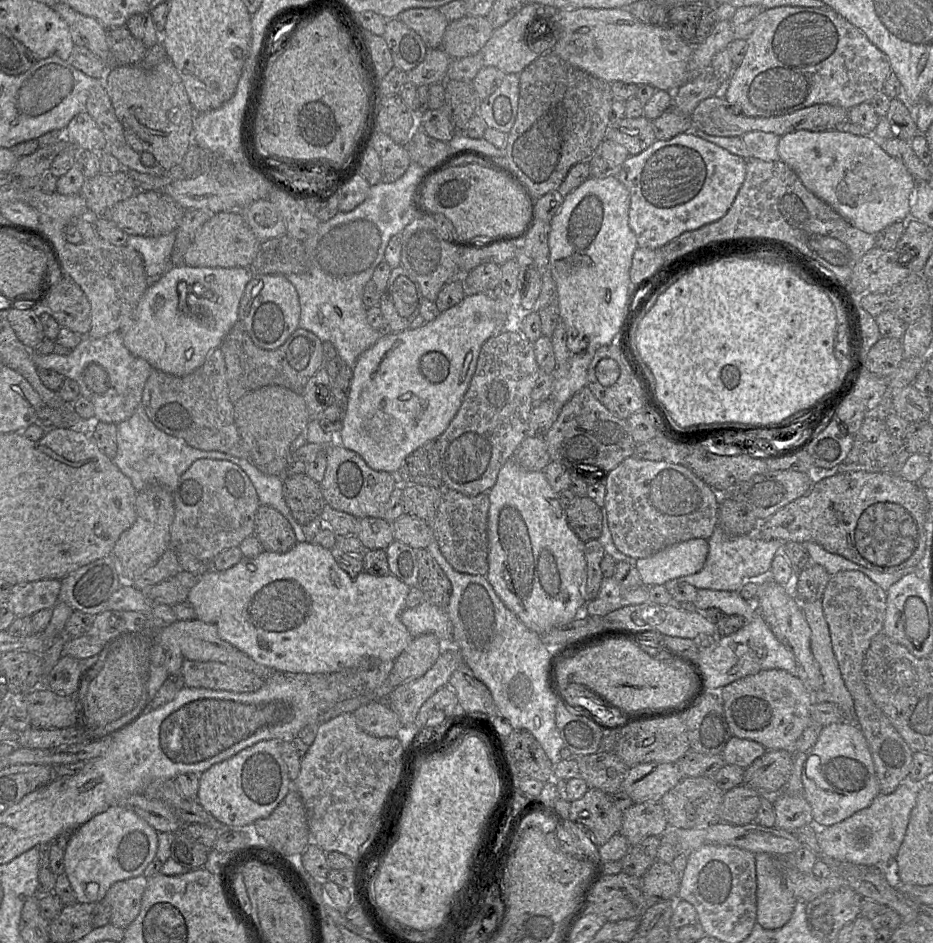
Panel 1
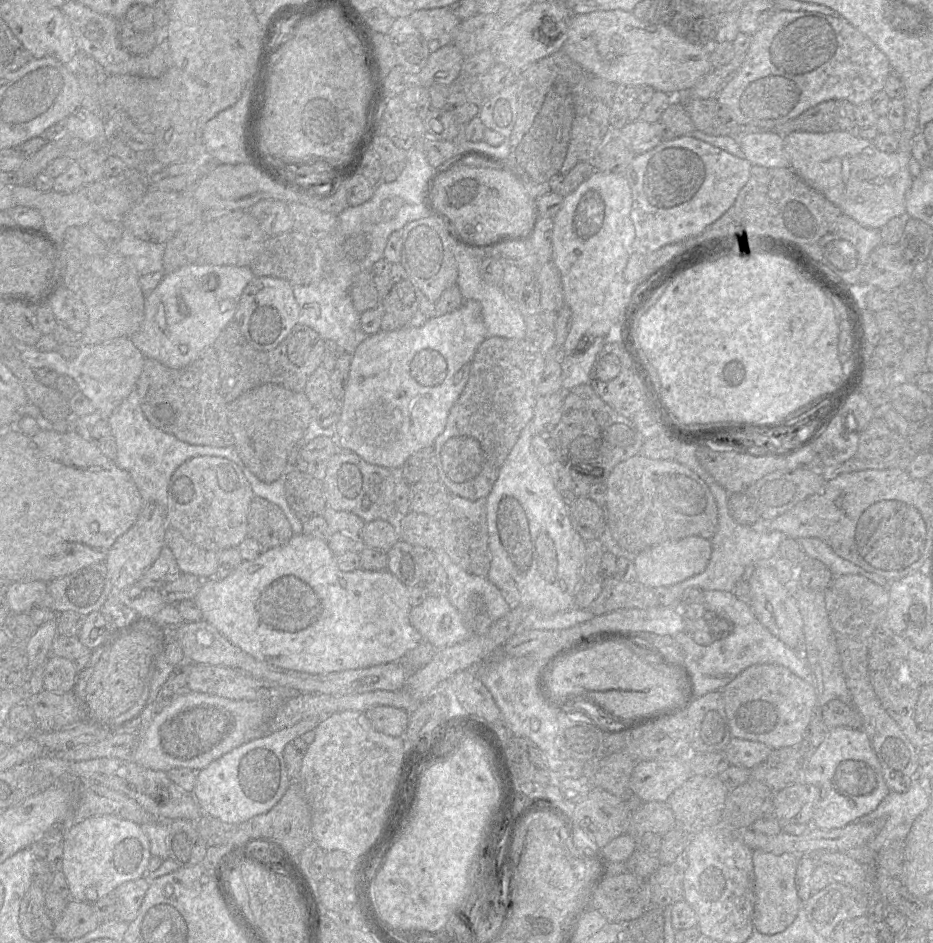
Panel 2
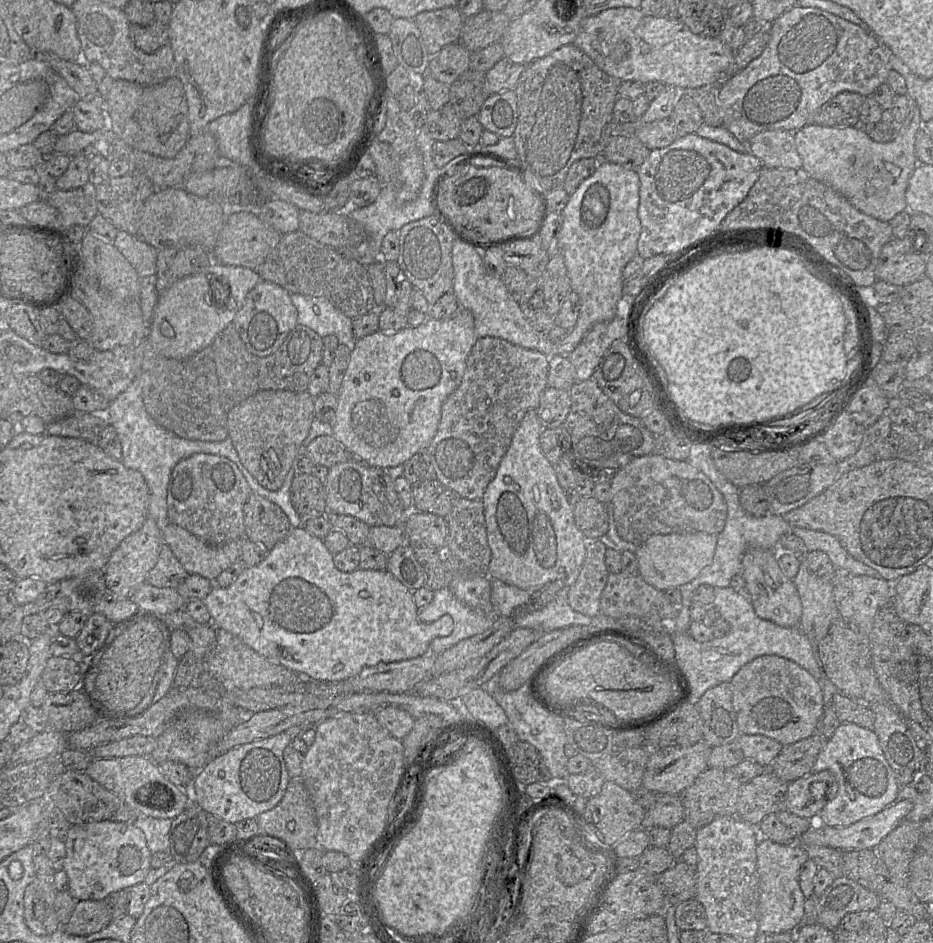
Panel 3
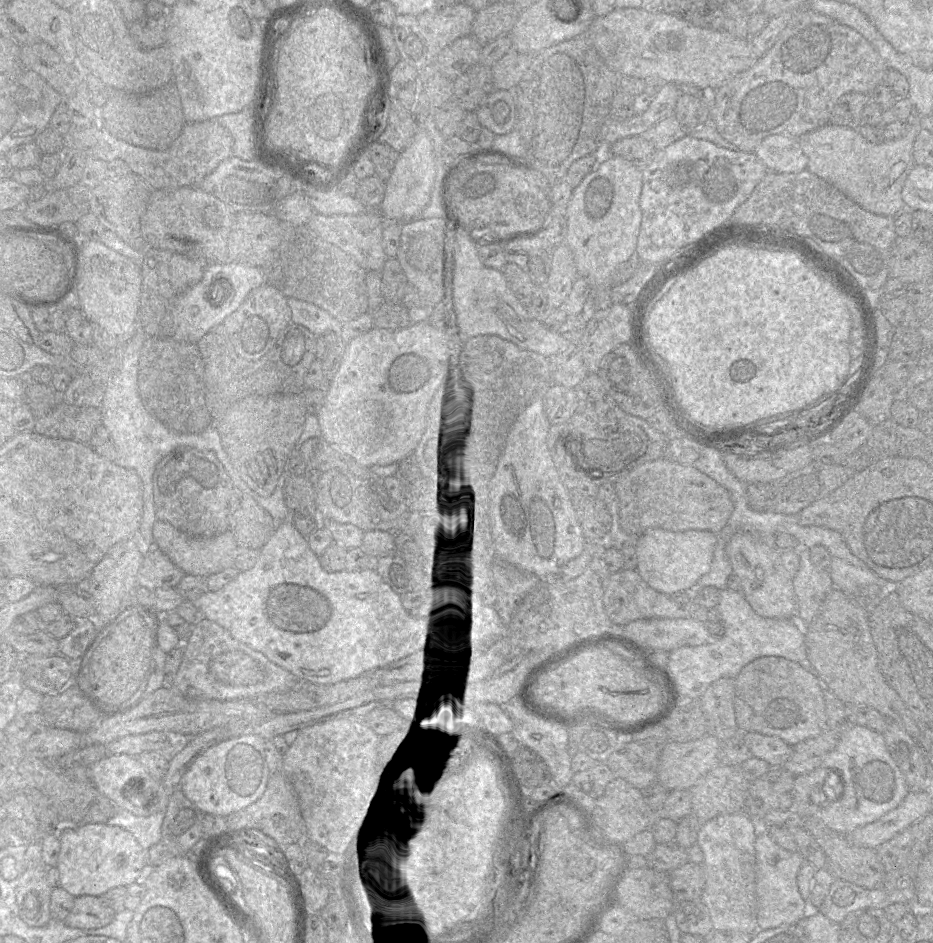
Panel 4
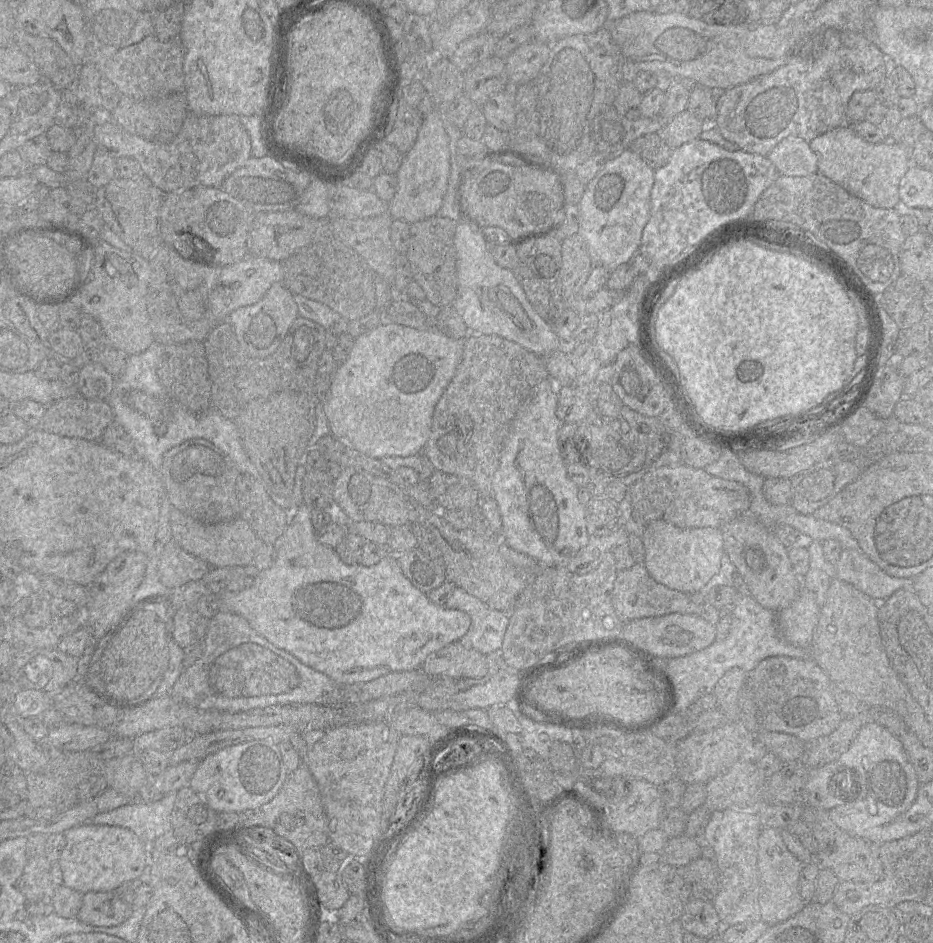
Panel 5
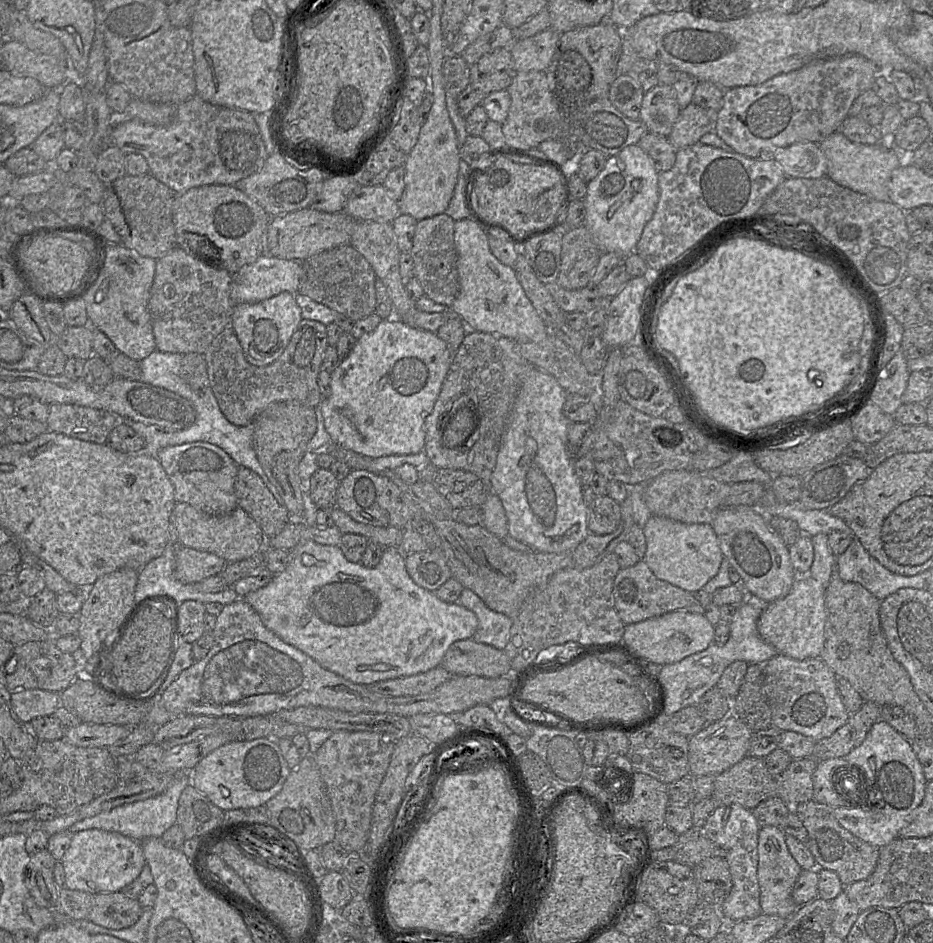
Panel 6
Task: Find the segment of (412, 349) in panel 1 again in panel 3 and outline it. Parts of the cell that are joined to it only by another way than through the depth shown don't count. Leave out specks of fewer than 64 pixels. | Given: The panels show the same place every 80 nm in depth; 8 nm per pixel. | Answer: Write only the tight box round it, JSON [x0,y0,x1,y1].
[332,308,477,467]

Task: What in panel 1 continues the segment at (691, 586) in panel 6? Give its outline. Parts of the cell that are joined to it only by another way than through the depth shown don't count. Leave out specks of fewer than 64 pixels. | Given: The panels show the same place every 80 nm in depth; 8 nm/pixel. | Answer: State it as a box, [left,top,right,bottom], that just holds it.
[635,538,709,585]

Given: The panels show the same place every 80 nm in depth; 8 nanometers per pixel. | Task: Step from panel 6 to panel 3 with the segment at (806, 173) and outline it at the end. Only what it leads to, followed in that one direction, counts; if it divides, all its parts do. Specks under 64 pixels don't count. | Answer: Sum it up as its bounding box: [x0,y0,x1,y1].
[747,130,802,168]

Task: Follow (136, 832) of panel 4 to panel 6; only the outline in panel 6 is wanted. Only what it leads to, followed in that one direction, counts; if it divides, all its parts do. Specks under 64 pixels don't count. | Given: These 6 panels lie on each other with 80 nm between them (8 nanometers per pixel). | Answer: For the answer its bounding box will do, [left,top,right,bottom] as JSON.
[68,774,191,842]

